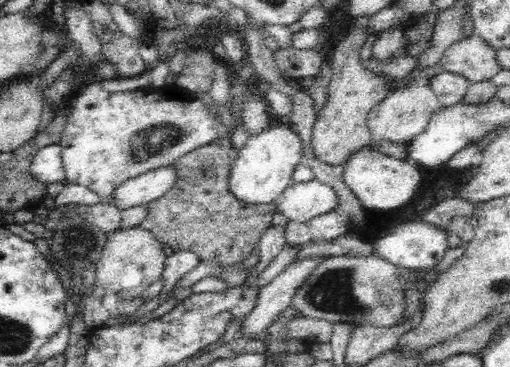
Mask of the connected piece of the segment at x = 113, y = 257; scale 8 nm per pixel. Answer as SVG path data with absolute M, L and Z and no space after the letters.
M135 226L107 233L103 253L96 263L95 283L92 285L97 288L97 293L85 299L83 315L87 327L90 329L102 327L103 323L113 317L114 312L103 304L103 297L107 293L115 293L120 301L131 301L135 297L142 296L143 291L151 283L162 277L166 257L163 245L149 230Z

